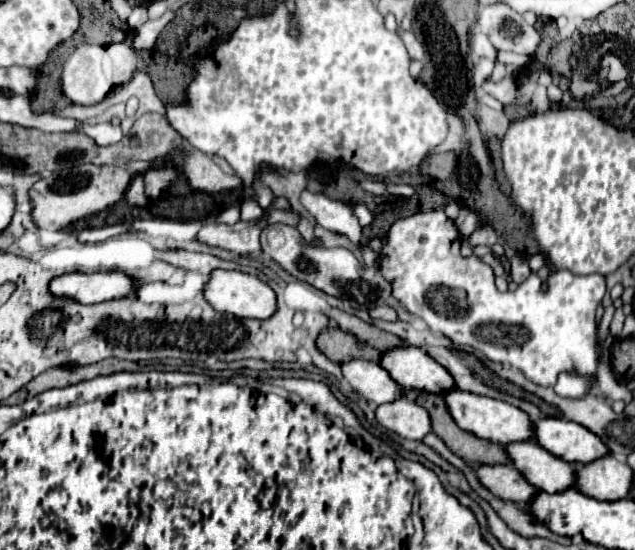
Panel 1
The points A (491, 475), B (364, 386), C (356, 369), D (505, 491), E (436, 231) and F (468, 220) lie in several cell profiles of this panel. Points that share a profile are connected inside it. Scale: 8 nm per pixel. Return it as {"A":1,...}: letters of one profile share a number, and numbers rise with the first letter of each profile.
{"A":1,"B":2,"C":2,"D":1,"E":3,"F":4}

